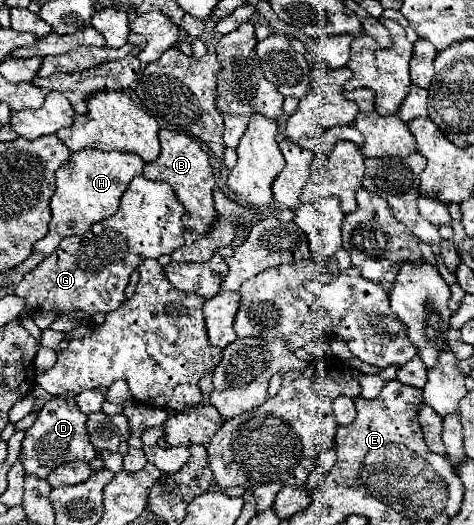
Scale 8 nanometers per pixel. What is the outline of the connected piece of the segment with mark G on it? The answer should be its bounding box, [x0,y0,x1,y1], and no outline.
[16,176,184,318]

